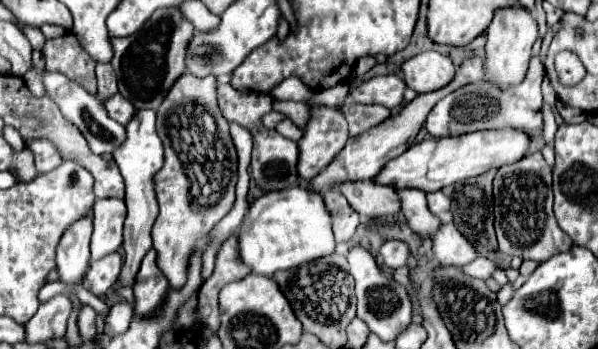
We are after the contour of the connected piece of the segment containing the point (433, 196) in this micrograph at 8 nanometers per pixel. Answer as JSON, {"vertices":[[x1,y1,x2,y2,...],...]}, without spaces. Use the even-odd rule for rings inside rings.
{"vertices":[[442,191,426,193,426,199,428,199,428,209,430,209,442,223,450,223,450,221,452,221,450,199,448,199]]}

